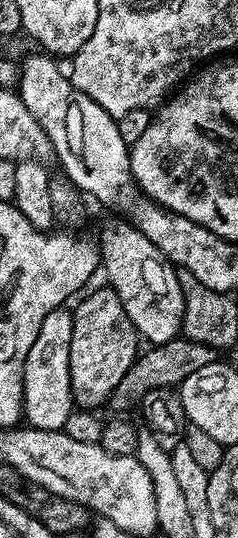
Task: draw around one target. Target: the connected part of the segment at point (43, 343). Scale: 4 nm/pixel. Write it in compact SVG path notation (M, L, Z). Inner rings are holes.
M60 309L49 313L41 321L41 330L37 332L37 341L25 357L23 370L23 419L26 426L62 431L65 420L76 406L71 395L71 378L69 377L69 341L73 339L72 312Z

